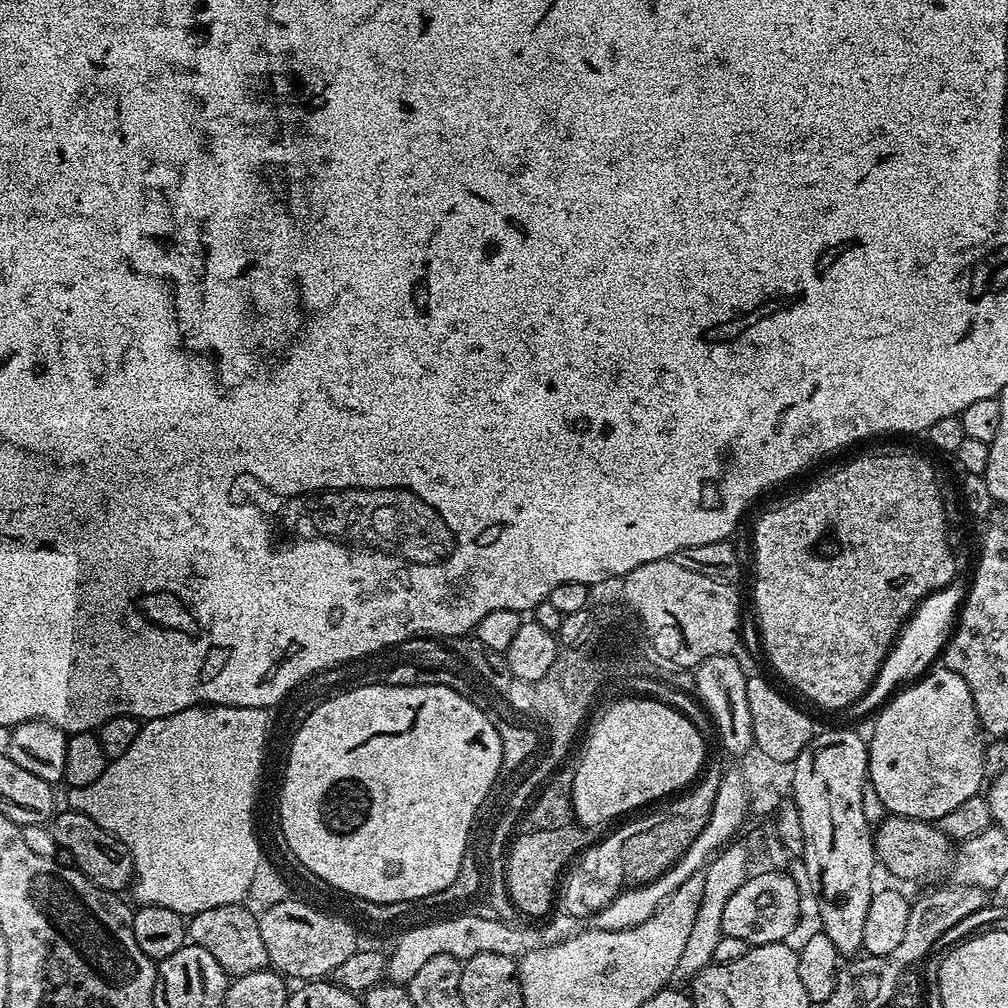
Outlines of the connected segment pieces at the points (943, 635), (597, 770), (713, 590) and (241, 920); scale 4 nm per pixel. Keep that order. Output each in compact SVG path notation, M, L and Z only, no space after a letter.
M957 578L940 591L932 592L915 609L909 620L901 629L896 643L893 644L888 656L884 659L875 682L867 691L846 710L847 716L860 718L872 710L879 709L902 685L913 681L923 675L932 665L932 660L939 657L953 624L955 623L959 608L967 595L967 583Z
M653 698L648 704L617 704L603 720L591 723L580 761L574 764L573 810L581 825L601 826L651 800L663 801L701 775L705 737L684 724L684 715Z
M669 558L639 564L623 577L622 584L624 600L640 619L639 627L648 629L656 649L671 660L679 661L684 670L695 669L706 658L729 655L740 640L740 596L736 593L735 583L706 578L706 574L694 574Z
M243 903L213 906L211 910L194 914L186 924L187 939L209 952L229 978L262 972L269 967L257 913L244 907Z

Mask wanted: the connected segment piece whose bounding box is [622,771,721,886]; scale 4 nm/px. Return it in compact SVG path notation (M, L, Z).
M719 771L707 772L699 777L695 787L668 802L673 804L665 803L660 806L665 808L660 808L627 826L627 836L622 842L622 866L625 881L629 885L649 884L666 874L666 870L670 870L680 861L682 854L686 854L690 842L694 842L694 838L702 834L702 830L708 825L710 810L714 810L714 798L718 794L721 777Z

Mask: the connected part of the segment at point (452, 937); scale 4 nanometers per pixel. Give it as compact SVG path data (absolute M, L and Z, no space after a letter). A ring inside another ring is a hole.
M453 914L448 919L434 921L433 924L405 927L402 931L404 933L397 938L392 952L387 953L387 979L391 983L406 986L410 978L418 974L418 969L425 962L430 962L430 958L438 958L438 954L450 954L461 962L474 958L474 954L502 954L519 958L527 952L534 951L535 948L544 948L547 944L556 944L559 940L565 940L567 936L574 936L578 931L578 920L567 914L553 915L545 928L519 928L516 922L485 915Z

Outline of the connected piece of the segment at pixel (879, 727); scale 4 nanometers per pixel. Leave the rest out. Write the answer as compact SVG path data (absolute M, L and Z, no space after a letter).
M937 668L937 672L929 671L923 678L897 691L879 709L880 717L872 728L872 740L870 736L867 741L868 780L885 804L886 812L929 822L939 822L942 814L950 814L950 810L966 802L966 798L977 795L986 780L982 766L986 740L974 710L974 698L970 698L970 686L949 668Z

